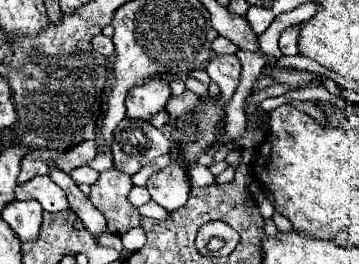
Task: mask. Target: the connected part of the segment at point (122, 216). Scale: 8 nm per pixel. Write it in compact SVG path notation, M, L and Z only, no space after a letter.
M117 168L101 172L99 178L91 184L89 200L107 218L109 232L113 234L121 234L141 224L143 216L127 200L127 192L131 190L131 186L131 178Z

